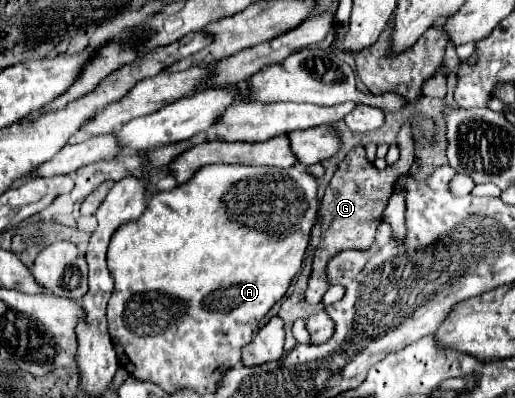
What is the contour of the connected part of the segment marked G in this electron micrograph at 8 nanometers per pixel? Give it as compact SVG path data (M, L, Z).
M405 124L397 136L399 142L399 150L401 150L401 158L399 162L388 165L384 170L379 170L365 158L365 148L357 146L353 148L347 158L339 164L337 172L333 174L333 178L329 180L327 188L325 188L325 196L321 200L321 244L315 250L315 258L313 258L313 272L309 278L309 288L305 292L305 300L309 304L319 304L323 294L329 288L329 280L327 280L327 262L343 252L343 250L365 250L369 248L369 244L373 242L375 230L381 222L383 210L387 206L389 196L393 194L393 180L397 180L397 176L409 172L411 164L413 164L413 138L411 138L411 126Z

